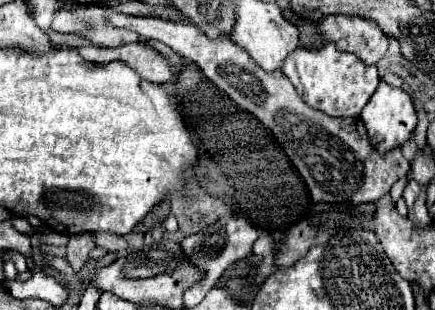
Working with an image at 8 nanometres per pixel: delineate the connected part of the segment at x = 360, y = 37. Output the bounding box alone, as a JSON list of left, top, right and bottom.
[319,16,387,64]

